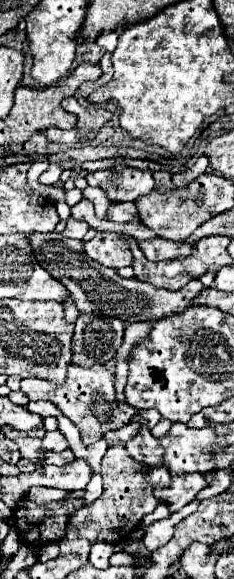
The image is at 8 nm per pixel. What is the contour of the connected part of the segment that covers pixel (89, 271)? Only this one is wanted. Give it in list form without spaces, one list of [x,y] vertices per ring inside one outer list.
[[[50,232],[50,234],[30,234],[30,244],[34,248],[38,264],[46,272],[50,272],[54,278],[58,278],[66,290],[70,292],[72,300],[76,302],[76,308],[82,314],[100,314],[110,318],[120,318],[126,324],[132,322],[146,322],[146,320],[162,320],[170,314],[184,312],[192,306],[198,292],[204,290],[200,280],[190,280],[182,290],[170,292],[170,290],[158,290],[146,282],[134,280],[134,278],[120,278],[116,270],[106,268],[102,264],[94,264],[90,256],[82,250],[82,242],[64,238],[62,234]]]

